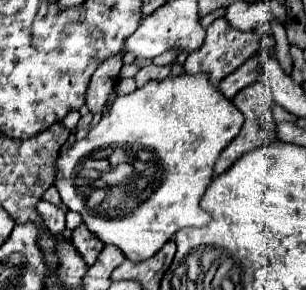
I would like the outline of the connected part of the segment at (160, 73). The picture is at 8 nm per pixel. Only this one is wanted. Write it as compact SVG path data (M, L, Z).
M145 65L145 67L141 67L139 69L139 73L135 75L135 81L137 81L137 87L141 87L141 85L145 85L147 81L151 81L151 79L165 79L167 75L169 75L169 71L171 71L171 65L165 65L165 67L157 67L157 65Z

